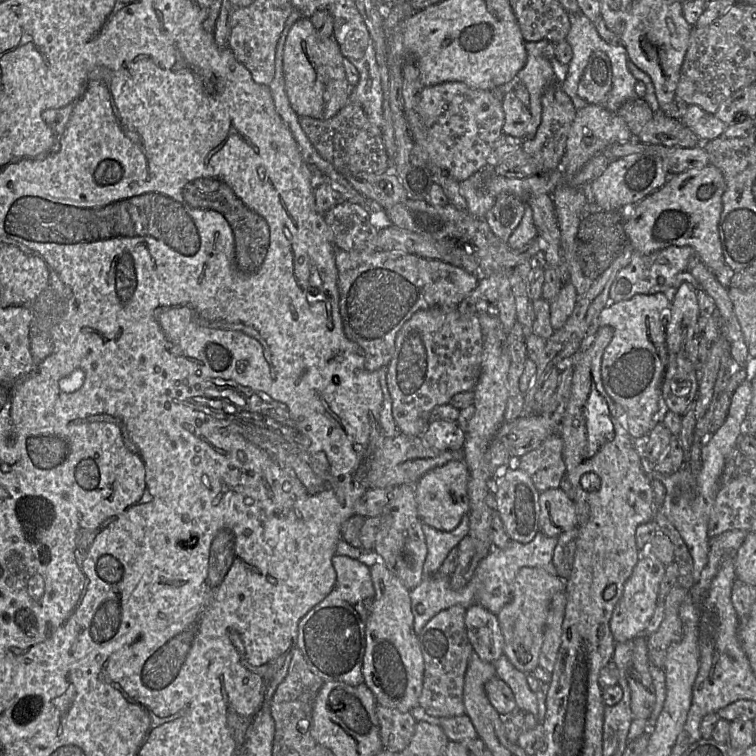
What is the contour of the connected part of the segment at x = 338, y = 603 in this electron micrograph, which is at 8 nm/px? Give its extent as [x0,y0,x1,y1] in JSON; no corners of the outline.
[297,553,375,686]

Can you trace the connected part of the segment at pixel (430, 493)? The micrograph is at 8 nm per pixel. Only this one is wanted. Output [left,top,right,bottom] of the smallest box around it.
[415,460,469,531]

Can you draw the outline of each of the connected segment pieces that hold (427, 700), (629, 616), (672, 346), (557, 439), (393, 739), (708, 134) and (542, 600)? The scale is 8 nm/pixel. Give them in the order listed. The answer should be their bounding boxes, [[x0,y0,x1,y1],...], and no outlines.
[[417,606,473,718],[610,553,666,643],[666,283,700,354],[512,434,566,492],[375,704,417,753],[682,105,727,142],[497,567,566,673]]

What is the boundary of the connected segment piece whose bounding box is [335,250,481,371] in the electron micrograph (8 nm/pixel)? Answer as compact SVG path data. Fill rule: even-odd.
M337 250L335 264L342 328L346 337L363 349L367 371L388 366L397 333L415 312L432 307L455 308L481 279L440 260L403 252Z

